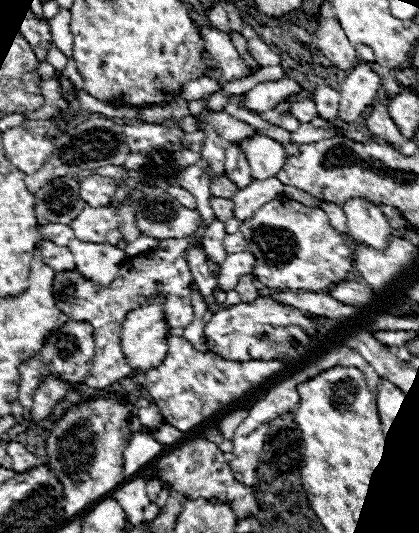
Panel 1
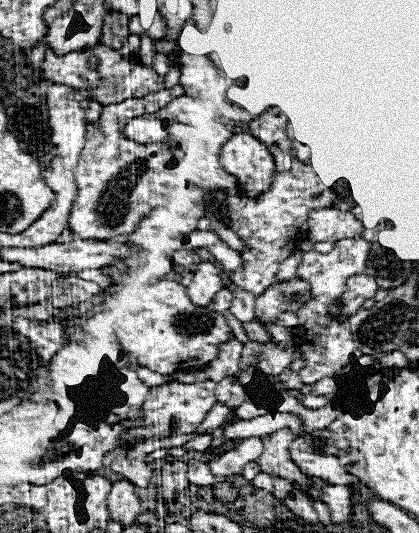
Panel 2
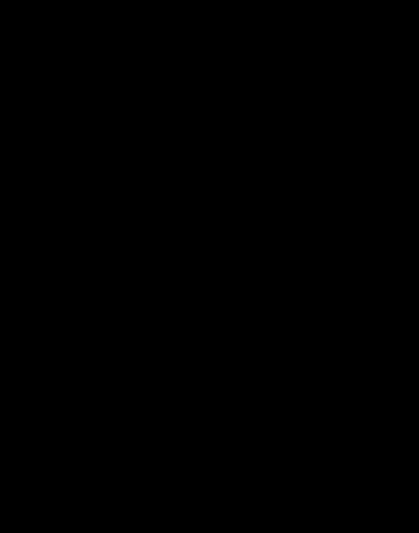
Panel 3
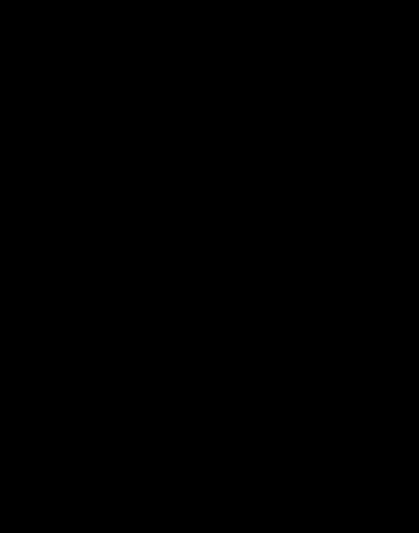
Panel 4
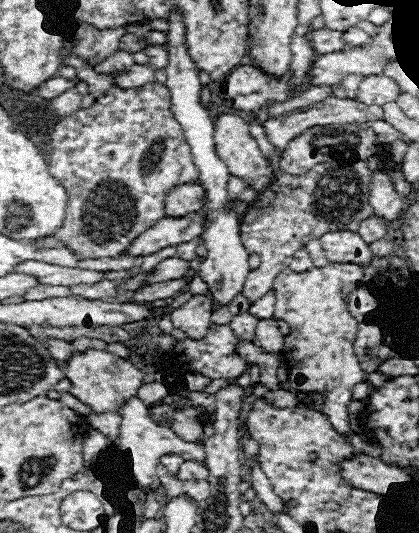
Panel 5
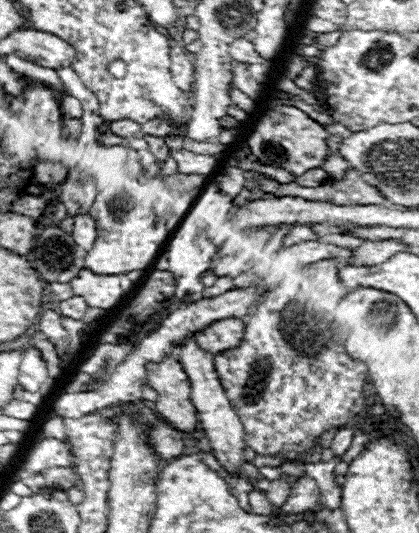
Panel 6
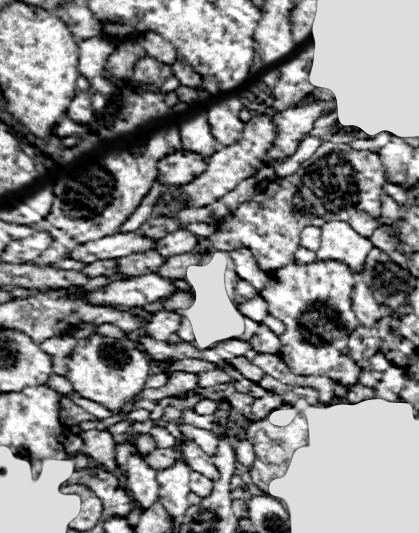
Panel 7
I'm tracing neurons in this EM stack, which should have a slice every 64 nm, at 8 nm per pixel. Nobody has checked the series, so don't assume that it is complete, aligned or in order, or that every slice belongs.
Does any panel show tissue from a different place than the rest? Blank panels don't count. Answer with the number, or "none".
none

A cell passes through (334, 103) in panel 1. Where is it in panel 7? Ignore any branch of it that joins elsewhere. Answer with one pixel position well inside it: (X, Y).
(200, 485)

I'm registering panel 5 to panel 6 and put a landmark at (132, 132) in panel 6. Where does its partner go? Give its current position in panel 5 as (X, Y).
(297, 399)

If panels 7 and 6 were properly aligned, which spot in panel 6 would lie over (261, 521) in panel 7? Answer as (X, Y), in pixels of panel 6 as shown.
(168, 2)

